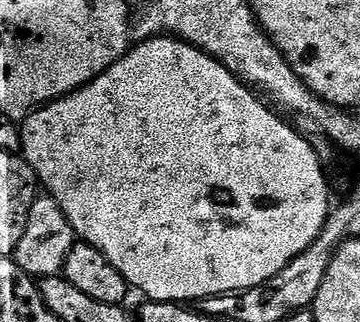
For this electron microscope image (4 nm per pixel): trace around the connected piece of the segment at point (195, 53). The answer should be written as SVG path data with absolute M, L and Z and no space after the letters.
M156 35L140 40L128 49L122 59L97 75L97 79L57 101L38 106L24 120L28 121L22 122L21 153L33 167L38 184L42 188L44 185L47 188L44 190L58 203L61 211L65 211L76 238L82 244L97 247L97 251L101 251L101 255L121 271L128 286L132 290L140 289L144 298L194 303L202 297L242 293L244 289L272 281L288 263L297 259L297 255L305 252L321 233L321 227L333 208L331 193L327 190L328 174L311 144L300 135L294 124L282 121L278 117L280 114L266 100L258 99L263 100L215 57L174 35Z

